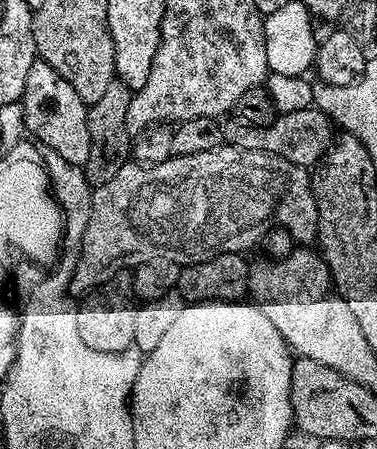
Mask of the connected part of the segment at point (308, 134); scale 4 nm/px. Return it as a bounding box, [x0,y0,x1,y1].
[223,106,335,166]

